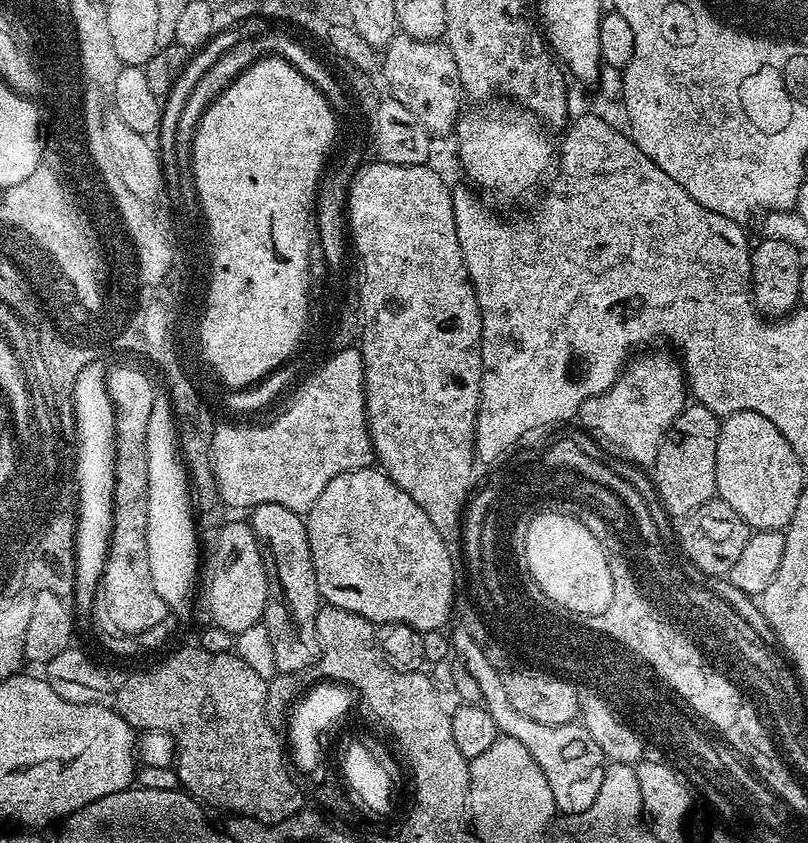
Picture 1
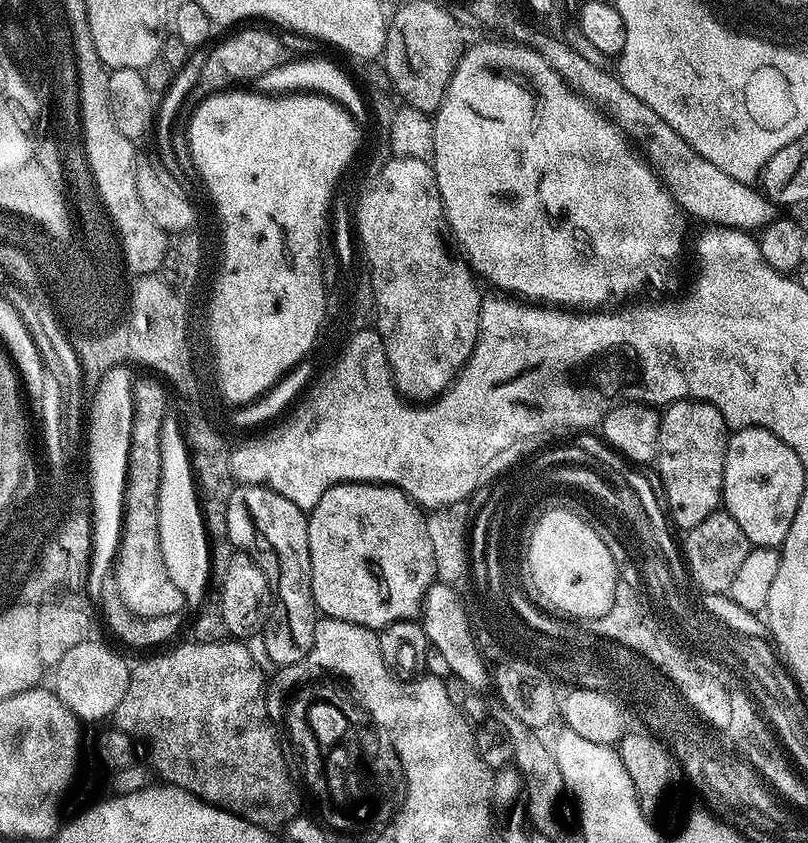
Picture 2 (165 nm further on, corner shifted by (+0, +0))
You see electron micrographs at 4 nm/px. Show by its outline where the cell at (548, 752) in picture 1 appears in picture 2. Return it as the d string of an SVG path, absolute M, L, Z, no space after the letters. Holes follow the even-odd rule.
M433 582L424 590L424 598L419 621L426 630L429 645L446 657L453 676L459 676L469 690L476 690L479 684L488 684L490 668L484 665L485 657L473 636L473 621L469 619L469 609L460 601L461 593L455 588Z

